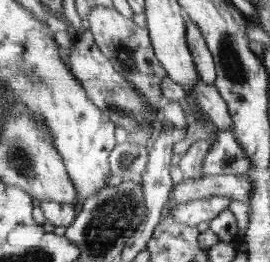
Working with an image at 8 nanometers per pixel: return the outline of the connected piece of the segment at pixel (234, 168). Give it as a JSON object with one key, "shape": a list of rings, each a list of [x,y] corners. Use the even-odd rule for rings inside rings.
{"shape":[[[220,130],[213,144],[204,148],[202,177],[206,175],[247,174],[250,159],[232,130]]]}

